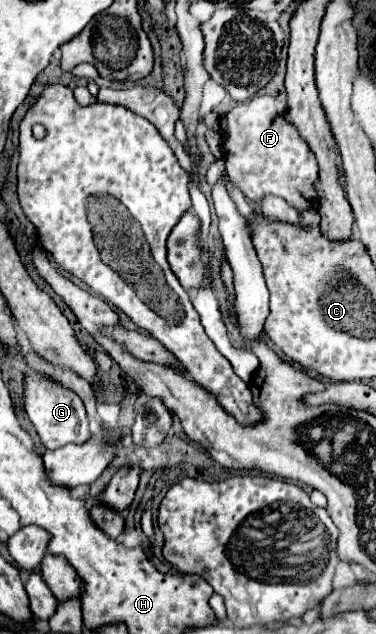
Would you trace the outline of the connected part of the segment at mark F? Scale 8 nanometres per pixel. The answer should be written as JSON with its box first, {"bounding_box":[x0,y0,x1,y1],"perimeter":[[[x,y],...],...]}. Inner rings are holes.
{"bounding_box":[224,96,316,210],"perimeter":[[[256,96],[250,102],[238,104],[226,114],[228,130],[224,140],[224,158],[230,180],[244,192],[250,200],[260,200],[266,194],[282,196],[296,210],[314,208],[314,180],[316,180],[316,158],[292,124],[284,118],[278,102],[272,96]],[[242,120],[242,132],[240,132]],[[288,158],[300,166],[286,166]]]}

